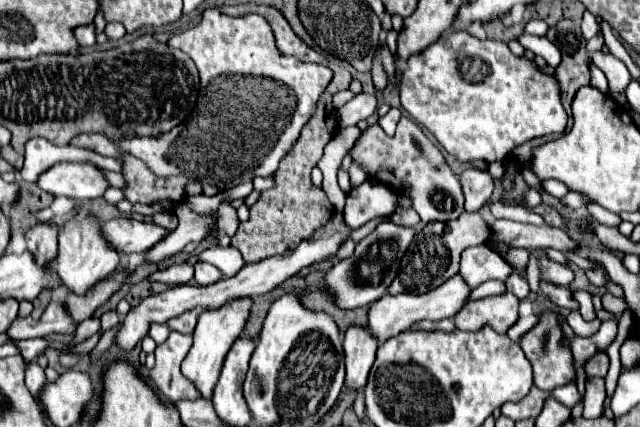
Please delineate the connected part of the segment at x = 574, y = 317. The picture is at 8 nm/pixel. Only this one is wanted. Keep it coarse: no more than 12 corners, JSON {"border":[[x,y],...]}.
{"border":[[579,311],[566,319],[573,332],[584,338],[594,335],[601,324],[585,321]]}

